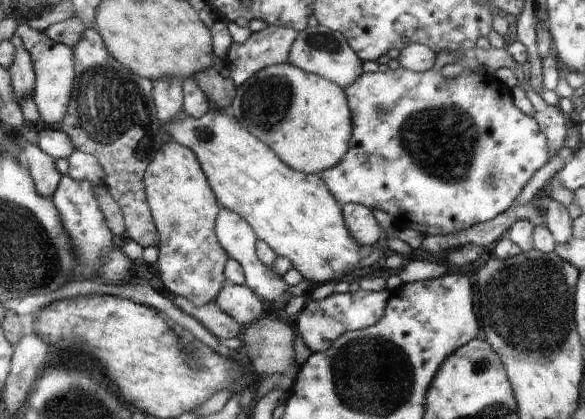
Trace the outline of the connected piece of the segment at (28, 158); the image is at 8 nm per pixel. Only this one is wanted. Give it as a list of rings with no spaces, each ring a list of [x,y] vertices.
[[[27,140],[20,142],[20,147],[20,158],[28,165],[35,188],[42,197],[52,198],[62,177],[55,167],[55,160]]]

